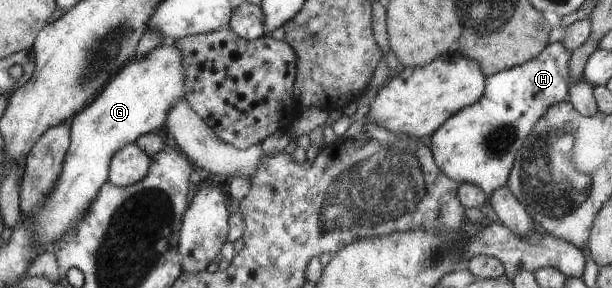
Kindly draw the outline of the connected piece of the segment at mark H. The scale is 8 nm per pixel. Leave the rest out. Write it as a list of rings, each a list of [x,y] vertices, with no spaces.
[[[556,41],[545,45],[545,48],[539,54],[530,58],[527,62],[485,76],[485,89],[483,89],[481,98],[453,113],[430,136],[431,154],[443,174],[456,183],[477,185],[487,196],[495,189],[505,185],[517,152],[522,148],[523,141],[532,129],[534,122],[551,105],[567,99],[567,91],[571,83],[569,69],[571,53],[572,51],[567,50],[563,43]]]

